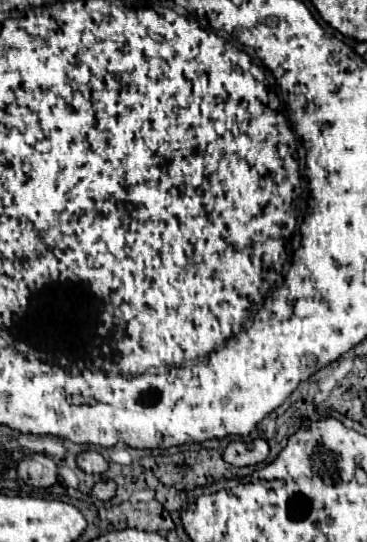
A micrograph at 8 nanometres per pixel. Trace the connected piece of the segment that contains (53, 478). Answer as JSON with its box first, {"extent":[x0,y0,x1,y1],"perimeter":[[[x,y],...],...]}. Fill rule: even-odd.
{"extent":[17,455,57,487],"perimeter":[[[27,455],[19,467],[17,467],[19,477],[33,487],[51,487],[57,483],[57,465],[51,457],[47,455]]]}

